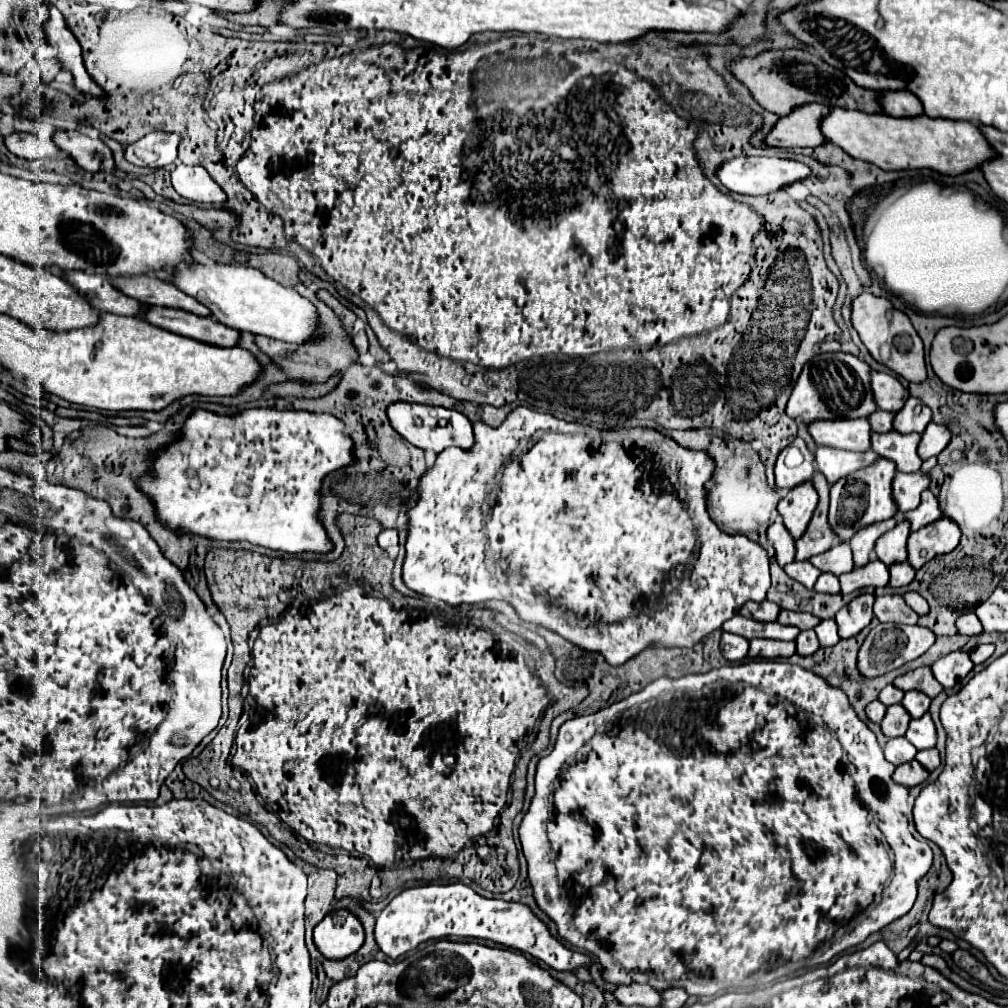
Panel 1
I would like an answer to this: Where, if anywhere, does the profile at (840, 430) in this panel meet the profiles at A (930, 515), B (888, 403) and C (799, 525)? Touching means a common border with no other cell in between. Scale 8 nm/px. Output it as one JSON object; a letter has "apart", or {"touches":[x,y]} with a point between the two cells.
{"A":"apart","B":"apart","C":"apart"}

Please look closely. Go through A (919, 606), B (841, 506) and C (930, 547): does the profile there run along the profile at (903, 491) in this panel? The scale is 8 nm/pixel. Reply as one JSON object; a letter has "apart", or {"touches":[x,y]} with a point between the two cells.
{"A":"apart","B":{"touches":[891,494]},"C":"apart"}

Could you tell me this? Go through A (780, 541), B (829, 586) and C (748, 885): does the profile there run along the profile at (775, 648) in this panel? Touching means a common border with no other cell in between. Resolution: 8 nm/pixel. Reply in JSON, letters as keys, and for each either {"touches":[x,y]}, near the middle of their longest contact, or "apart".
{"A":"apart","B":"apart","C":{"touches":[766,658]}}

